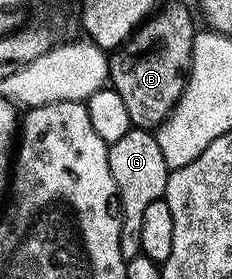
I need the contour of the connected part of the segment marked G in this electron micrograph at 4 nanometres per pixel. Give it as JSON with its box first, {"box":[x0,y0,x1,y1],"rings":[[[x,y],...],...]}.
{"box":[108,129,171,260],"rings":[[[132,129],[120,137],[120,141],[109,144],[108,169],[112,169],[112,181],[116,198],[120,204],[120,253],[128,260],[142,254],[140,249],[140,220],[144,218],[144,209],[152,205],[152,201],[163,198],[168,185],[171,168],[164,161],[164,153],[160,153],[158,137],[154,131]]]}

